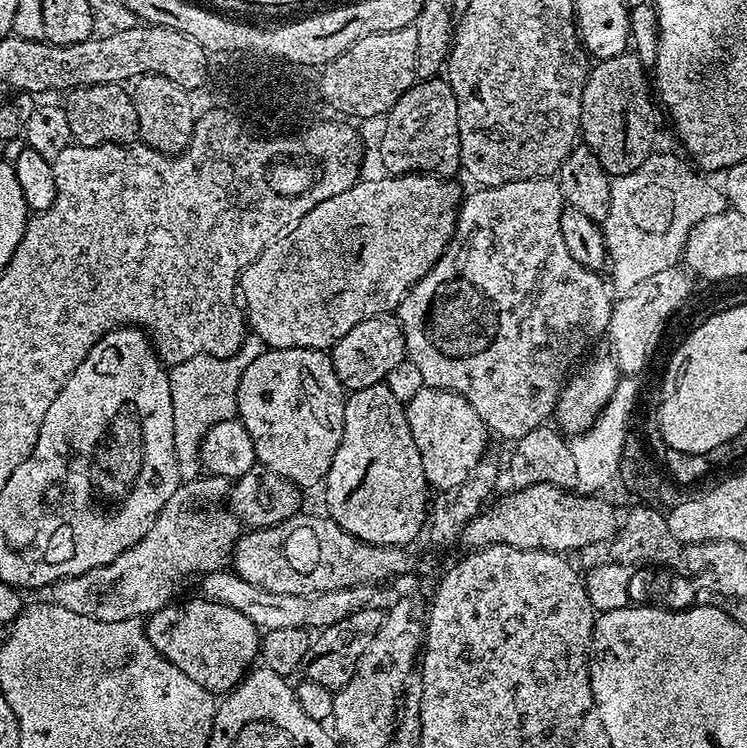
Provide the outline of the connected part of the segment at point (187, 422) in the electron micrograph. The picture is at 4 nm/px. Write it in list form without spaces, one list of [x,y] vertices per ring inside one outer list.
[[[195,356],[175,365],[167,373],[172,399],[172,420],[193,438],[203,436],[210,426],[236,416],[236,386],[244,372],[245,361],[240,358]]]

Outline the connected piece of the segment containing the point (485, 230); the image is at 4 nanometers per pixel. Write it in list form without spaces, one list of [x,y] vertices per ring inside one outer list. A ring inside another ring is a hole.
[[[552,178],[506,182],[493,188],[476,188],[469,196],[467,193],[458,205],[456,226],[444,253],[421,280],[400,297],[400,303],[394,312],[404,336],[407,359],[418,370],[425,385],[429,388],[441,388],[446,392],[456,392],[466,398],[466,402],[474,406],[478,418],[482,418],[485,429],[489,433],[497,432],[498,435],[505,436],[505,441],[508,442],[522,438],[522,434],[530,434],[530,430],[541,427],[547,421],[544,419],[553,415],[556,397],[559,396],[566,377],[573,371],[572,363],[587,350],[588,343],[596,332],[596,304],[592,301],[592,292],[588,289],[587,282],[584,281],[586,270],[574,262],[574,258],[570,258],[560,237],[561,211],[560,190]]]

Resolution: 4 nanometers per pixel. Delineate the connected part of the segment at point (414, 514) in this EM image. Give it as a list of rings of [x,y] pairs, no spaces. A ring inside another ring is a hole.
[[[378,383],[374,386],[366,386],[365,388],[358,388],[347,393],[344,402],[344,413],[342,414],[342,434],[340,441],[336,447],[334,458],[330,462],[330,470],[324,476],[322,481],[322,489],[324,488],[324,504],[327,515],[334,523],[342,530],[346,530],[349,535],[362,541],[364,544],[381,544],[387,548],[393,546],[408,546],[415,541],[419,534],[420,525],[426,517],[426,500],[424,504],[424,492],[426,493],[426,485],[424,482],[424,475],[422,474],[422,462],[418,450],[414,446],[414,440],[410,434],[408,426],[408,419],[404,417],[405,405],[394,398],[390,394],[385,383]]]

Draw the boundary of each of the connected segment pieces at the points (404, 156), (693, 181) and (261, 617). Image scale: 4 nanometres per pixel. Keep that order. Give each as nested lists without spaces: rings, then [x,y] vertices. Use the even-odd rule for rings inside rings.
[[[416,82],[412,86],[405,87],[397,101],[383,117],[384,129],[380,132],[380,164],[385,168],[385,173],[392,176],[405,174],[439,174],[441,177],[451,177],[453,168],[458,164],[458,148],[454,143],[454,120],[450,115],[450,104],[444,96],[435,88],[432,82]]]
[[[649,156],[638,170],[625,176],[615,177],[608,190],[608,203],[602,217],[602,231],[604,233],[604,250],[607,263],[612,264],[612,284],[617,293],[623,294],[638,286],[638,282],[646,282],[654,274],[665,271],[672,259],[681,255],[684,241],[690,230],[698,222],[710,218],[714,214],[725,211],[723,195],[716,192],[687,163],[683,164],[676,156]]]
[[[217,570],[203,573],[199,577],[203,599],[220,603],[224,607],[233,608],[255,624],[260,630],[286,630],[287,628],[303,628],[319,630],[334,626],[334,622],[342,622],[359,608],[369,607],[374,591],[373,585],[359,584],[342,590],[326,590],[314,594],[274,594],[256,588],[241,579],[233,571]]]

